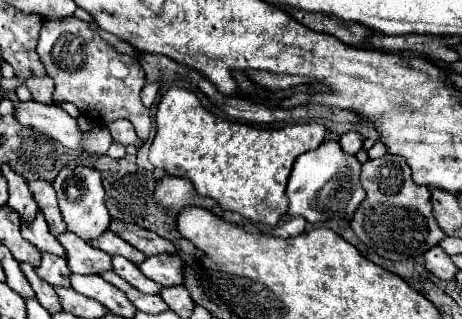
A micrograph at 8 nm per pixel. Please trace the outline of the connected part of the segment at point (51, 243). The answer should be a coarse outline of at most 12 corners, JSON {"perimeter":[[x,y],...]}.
{"perimeter":[[41,213],[31,223],[21,223],[23,239],[41,253],[67,255],[49,233]]}

